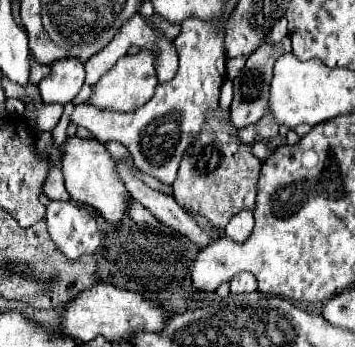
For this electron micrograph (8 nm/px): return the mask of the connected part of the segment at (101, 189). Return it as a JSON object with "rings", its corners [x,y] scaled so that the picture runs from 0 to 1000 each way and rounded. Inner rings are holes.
{"rings":[[[217,386],[189,398],[177,415],[172,490],[183,507],[183,542],[217,588],[234,588],[234,594],[245,588],[268,599],[307,640],[341,634],[341,622],[358,605],[363,553],[318,496],[318,455],[273,403],[234,403]]]}

